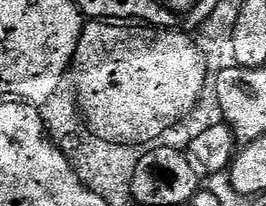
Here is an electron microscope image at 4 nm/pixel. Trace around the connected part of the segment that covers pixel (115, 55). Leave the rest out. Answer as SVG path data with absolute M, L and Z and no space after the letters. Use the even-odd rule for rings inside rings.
M88 22L80 34L74 61L76 102L85 125L108 144L152 146L179 120L184 120L196 108L204 83L209 83L210 69L200 45L181 30L151 26L125 26L120 22Z

